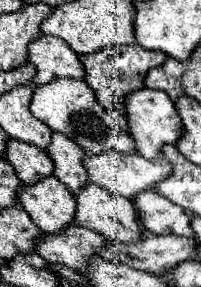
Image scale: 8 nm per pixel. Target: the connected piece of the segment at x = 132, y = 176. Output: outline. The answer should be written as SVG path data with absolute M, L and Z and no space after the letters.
M116 150L104 152L100 156L86 156L84 166L88 170L92 184L98 184L106 192L118 194L128 200L134 200L138 196L138 192L154 190L154 184L158 184L158 180L164 180L172 174L172 166L168 164L166 158L152 162L152 160L144 160L140 154L120 154Z

